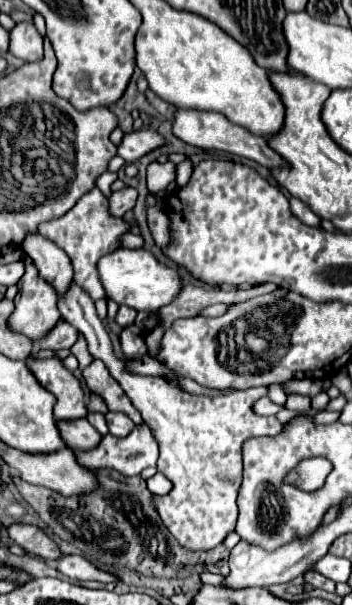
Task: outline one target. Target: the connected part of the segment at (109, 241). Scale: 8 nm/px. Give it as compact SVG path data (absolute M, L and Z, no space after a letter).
M99 188L89 190L79 198L79 202L61 218L49 220L39 226L39 234L49 238L53 244L57 244L65 254L69 256L73 264L73 282L83 288L93 300L105 298L105 290L101 290L101 282L97 278L97 258L103 254L113 252L113 248L119 248L119 236L129 230L129 224L123 218L115 218L109 214L105 206L105 196L99 192Z

